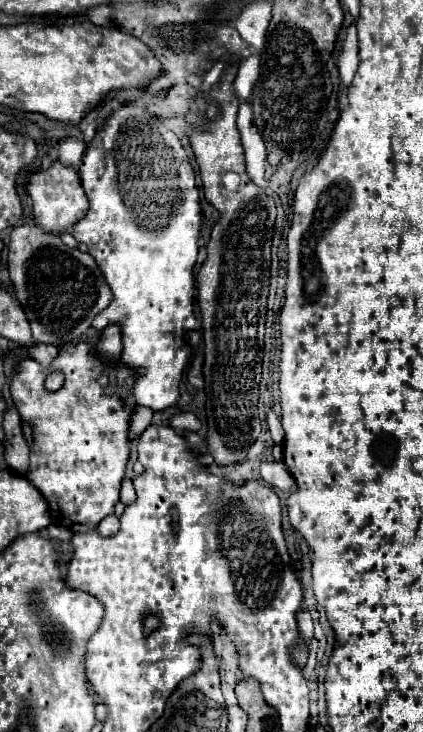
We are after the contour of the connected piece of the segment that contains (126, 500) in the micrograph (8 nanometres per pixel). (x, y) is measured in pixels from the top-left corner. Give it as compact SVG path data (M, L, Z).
M126 476L124 480L122 480L122 496L120 496L120 502L122 504L132 504L136 500L136 492L134 492L134 486L132 486L132 478L130 476Z

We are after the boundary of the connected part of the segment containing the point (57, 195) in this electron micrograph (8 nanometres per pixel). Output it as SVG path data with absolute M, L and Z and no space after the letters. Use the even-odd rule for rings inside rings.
M54 162L48 170L42 170L34 174L28 182L28 194L32 196L32 210L34 210L34 224L50 234L60 234L68 228L72 228L78 220L82 220L88 212L88 198L82 190L80 176L74 168L62 166L60 162Z

